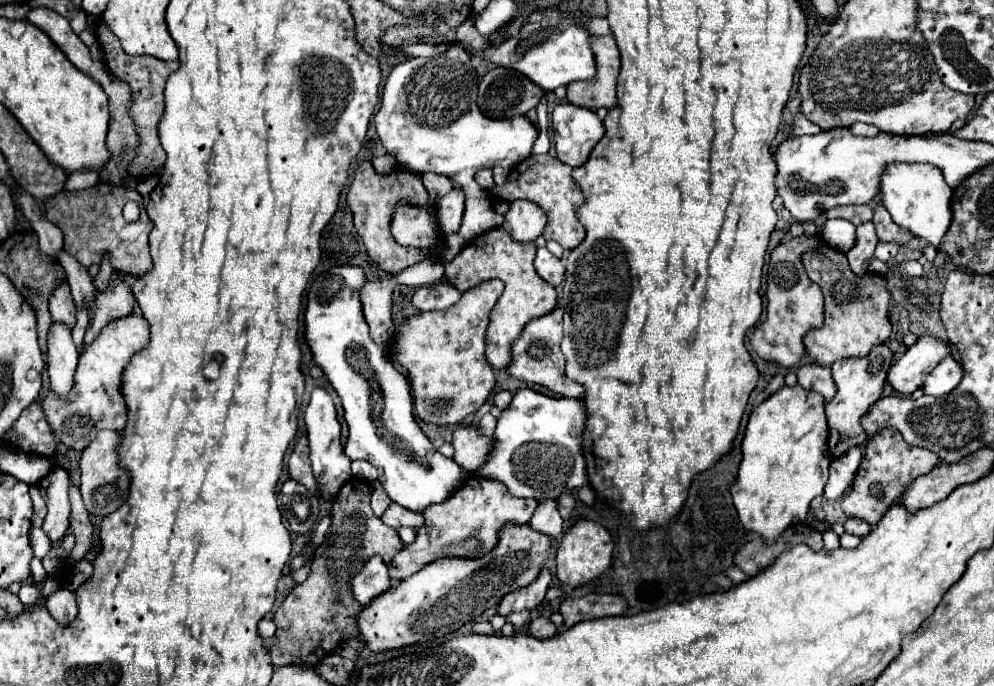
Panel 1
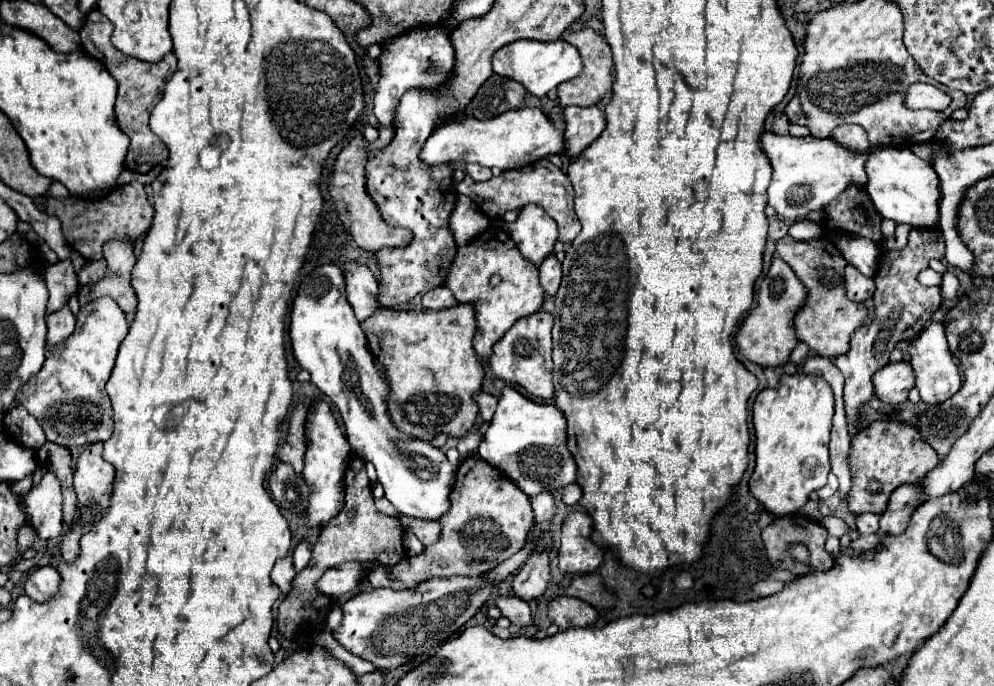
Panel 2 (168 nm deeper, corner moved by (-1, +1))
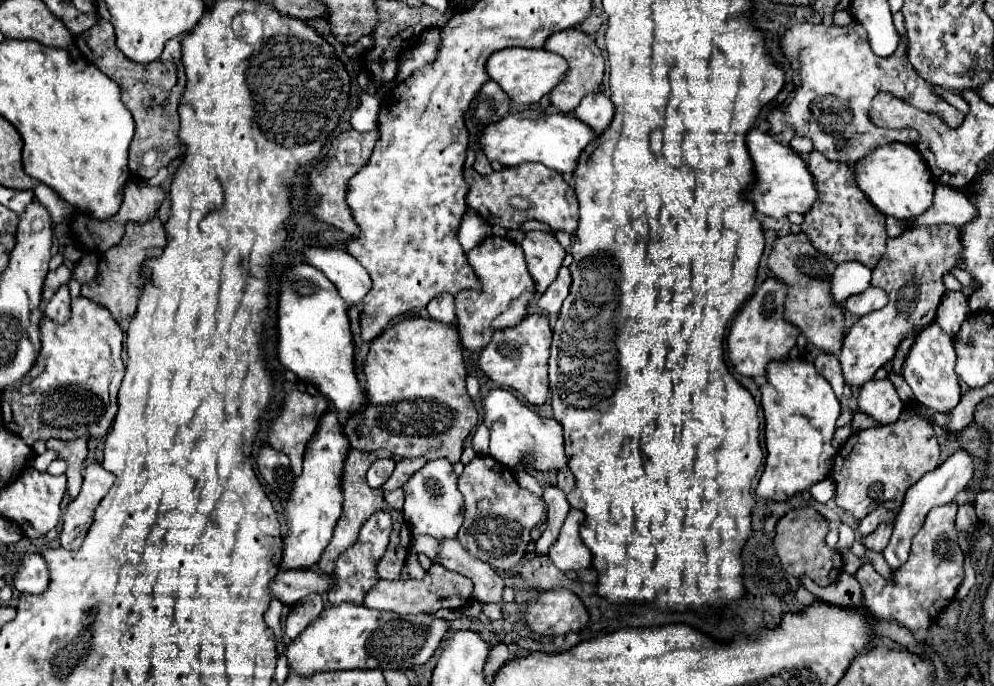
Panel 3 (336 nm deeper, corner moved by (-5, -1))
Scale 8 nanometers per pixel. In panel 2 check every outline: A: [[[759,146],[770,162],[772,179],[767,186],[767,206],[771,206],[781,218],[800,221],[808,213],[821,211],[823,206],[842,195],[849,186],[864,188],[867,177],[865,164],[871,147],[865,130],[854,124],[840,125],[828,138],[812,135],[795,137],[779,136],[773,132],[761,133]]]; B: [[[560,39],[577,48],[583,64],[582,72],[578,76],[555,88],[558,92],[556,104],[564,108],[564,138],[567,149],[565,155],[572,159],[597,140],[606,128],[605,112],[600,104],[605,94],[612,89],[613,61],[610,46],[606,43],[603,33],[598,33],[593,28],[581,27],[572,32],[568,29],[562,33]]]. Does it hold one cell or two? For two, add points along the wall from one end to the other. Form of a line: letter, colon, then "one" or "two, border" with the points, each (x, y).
A: two, border (829, 136), (839, 146), (841, 145), (854, 152), (863, 153), (869, 150)
B: two, border (599, 105), (578, 106), (571, 104), (564, 108)

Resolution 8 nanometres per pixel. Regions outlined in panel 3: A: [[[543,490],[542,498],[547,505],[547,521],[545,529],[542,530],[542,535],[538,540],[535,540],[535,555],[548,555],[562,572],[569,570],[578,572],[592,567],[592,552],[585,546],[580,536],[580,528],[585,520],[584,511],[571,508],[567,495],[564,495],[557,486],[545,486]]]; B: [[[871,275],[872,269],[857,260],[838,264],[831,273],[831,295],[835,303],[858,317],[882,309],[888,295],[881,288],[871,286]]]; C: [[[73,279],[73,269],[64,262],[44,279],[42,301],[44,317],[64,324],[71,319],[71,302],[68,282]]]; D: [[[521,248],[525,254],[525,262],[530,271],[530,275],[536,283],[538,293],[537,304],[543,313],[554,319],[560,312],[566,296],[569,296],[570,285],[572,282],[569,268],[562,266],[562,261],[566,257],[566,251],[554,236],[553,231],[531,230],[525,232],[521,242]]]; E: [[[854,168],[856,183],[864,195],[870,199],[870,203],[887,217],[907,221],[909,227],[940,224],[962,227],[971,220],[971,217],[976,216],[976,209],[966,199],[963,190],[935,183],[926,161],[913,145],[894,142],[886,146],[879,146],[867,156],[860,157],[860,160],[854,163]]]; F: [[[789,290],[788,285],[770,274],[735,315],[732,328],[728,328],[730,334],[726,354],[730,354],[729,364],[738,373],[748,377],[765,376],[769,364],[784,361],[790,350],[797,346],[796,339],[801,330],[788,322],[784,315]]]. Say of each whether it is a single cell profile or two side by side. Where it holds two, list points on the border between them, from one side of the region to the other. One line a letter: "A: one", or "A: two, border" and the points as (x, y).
A: two, border (571, 508), (559, 529), (557, 538), (549, 547), (548, 554)
B: two, border (870, 284), (864, 291), (850, 295), (843, 304)
C: two, border (67, 285), (63, 284), (44, 304)
D: two, border (562, 266), (545, 290), (538, 295)
E: two, border (935, 183), (932, 203), (923, 213), (913, 217), (908, 222)
F: one

